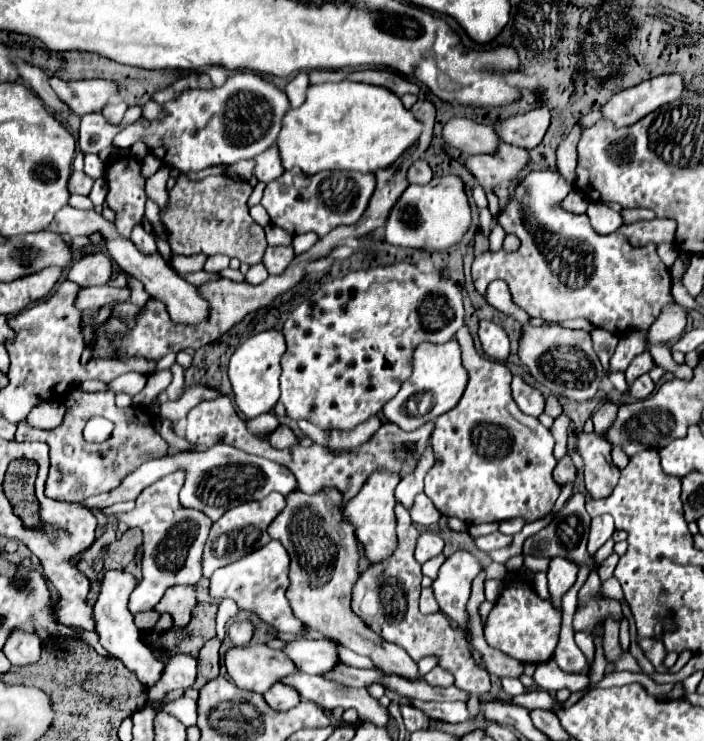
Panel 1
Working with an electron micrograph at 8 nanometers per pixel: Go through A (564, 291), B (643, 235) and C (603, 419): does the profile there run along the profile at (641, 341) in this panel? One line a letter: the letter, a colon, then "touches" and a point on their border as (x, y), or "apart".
A: touches (632, 330)
B: apart
C: apart

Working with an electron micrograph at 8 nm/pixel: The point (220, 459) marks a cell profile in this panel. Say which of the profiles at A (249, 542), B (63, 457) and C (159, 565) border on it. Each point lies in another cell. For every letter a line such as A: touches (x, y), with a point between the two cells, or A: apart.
A: touches (250, 500)
B: touches (131, 472)
C: touches (179, 493)

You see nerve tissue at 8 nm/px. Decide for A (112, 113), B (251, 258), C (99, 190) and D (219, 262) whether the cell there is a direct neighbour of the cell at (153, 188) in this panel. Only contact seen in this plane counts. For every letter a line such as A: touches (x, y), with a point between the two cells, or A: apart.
A: apart
B: touches (167, 201)
C: apart
D: apart

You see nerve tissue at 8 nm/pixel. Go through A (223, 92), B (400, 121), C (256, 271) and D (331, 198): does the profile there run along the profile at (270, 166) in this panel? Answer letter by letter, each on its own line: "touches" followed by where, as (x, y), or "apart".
A: touches (264, 151)
B: touches (279, 157)
C: apart
D: touches (276, 179)

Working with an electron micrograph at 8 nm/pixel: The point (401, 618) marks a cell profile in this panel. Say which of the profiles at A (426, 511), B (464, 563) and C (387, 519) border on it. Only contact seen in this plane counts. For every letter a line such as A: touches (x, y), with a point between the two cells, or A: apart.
A: touches (411, 521)
B: touches (464, 639)
C: touches (395, 537)

